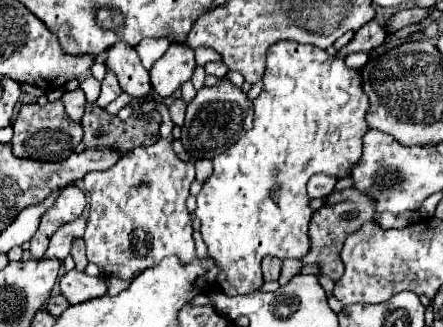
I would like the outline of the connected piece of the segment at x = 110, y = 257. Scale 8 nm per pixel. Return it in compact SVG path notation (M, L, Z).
M120 93L118 99L114 99L108 105L108 111L116 115L122 107L126 107L130 103L133 113L138 115L142 103L150 100L155 102L155 110L160 111L160 115L162 115L162 133L160 133L162 139L156 141L152 147L137 147L123 151L120 161L112 169L106 169L100 173L94 171L94 173L88 173L88 177L84 177L84 187L90 193L90 215L88 215L86 235L84 235L88 261L96 263L106 277L120 277L124 281L132 281L144 269L148 269L148 255L152 257L154 263L160 263L164 257L174 255L174 253L180 253L182 261L192 261L196 257L194 239L192 239L192 219L186 209L186 199L190 195L188 191L194 181L194 163L180 161L176 157L176 153L172 151L174 123L170 119L168 109L162 103L157 103L151 95L136 101L136 99L128 97L128 93Z

